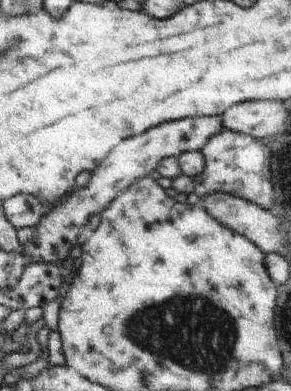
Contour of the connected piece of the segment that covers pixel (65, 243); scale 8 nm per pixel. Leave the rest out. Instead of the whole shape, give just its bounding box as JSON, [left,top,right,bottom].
[23,115,223,265]

